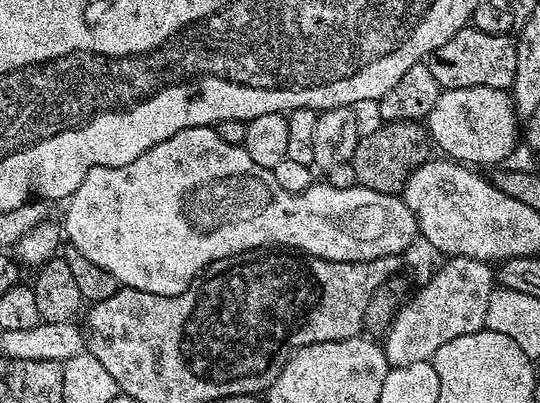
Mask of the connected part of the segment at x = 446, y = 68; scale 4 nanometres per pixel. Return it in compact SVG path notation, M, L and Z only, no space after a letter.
M469 24L460 30L442 48L429 54L426 61L441 91L454 88L494 88L511 91L518 72L517 39L507 34L491 34Z

